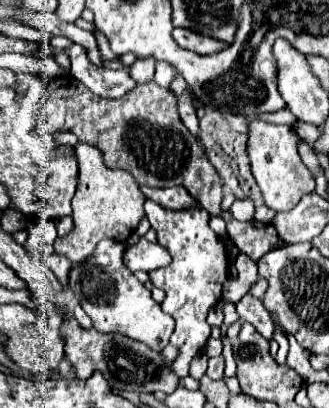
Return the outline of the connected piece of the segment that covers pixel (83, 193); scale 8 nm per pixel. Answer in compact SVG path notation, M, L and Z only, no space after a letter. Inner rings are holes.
M78 142L74 146L78 158L78 188L72 198L72 218L74 230L62 238L56 238L54 250L66 256L72 264L80 264L92 256L92 250L100 240L112 238L116 242L126 242L132 230L136 230L140 218L144 216L144 196L138 182L124 170L104 168L104 156L100 148Z

